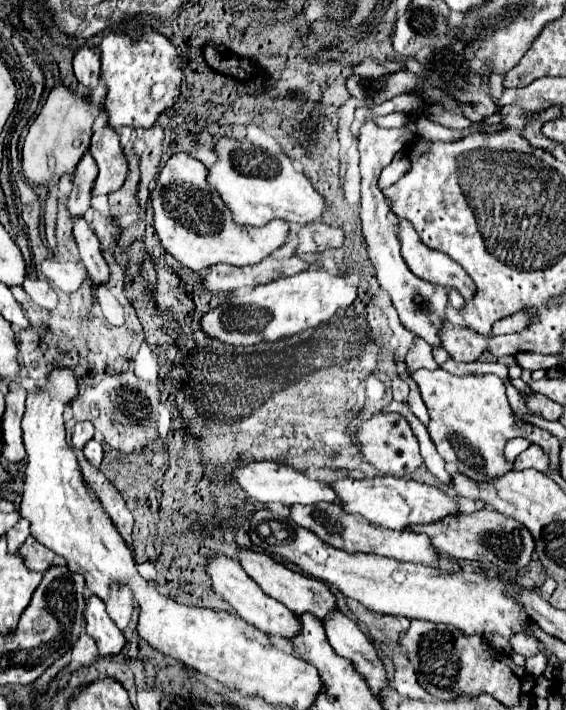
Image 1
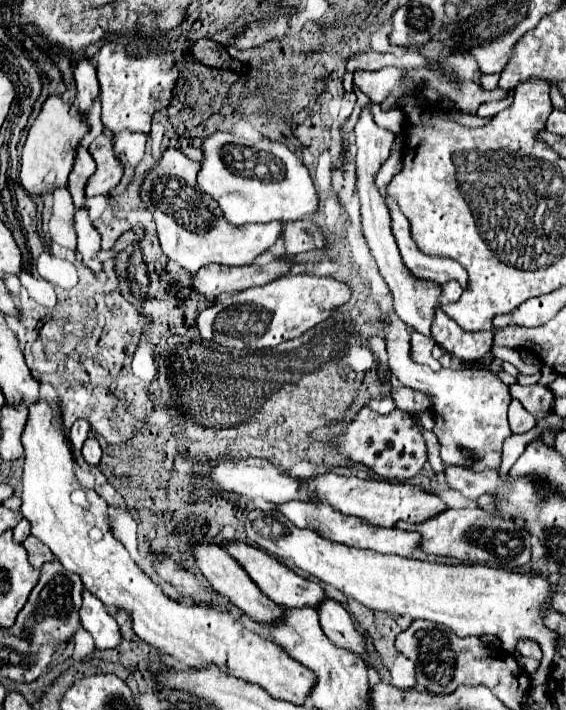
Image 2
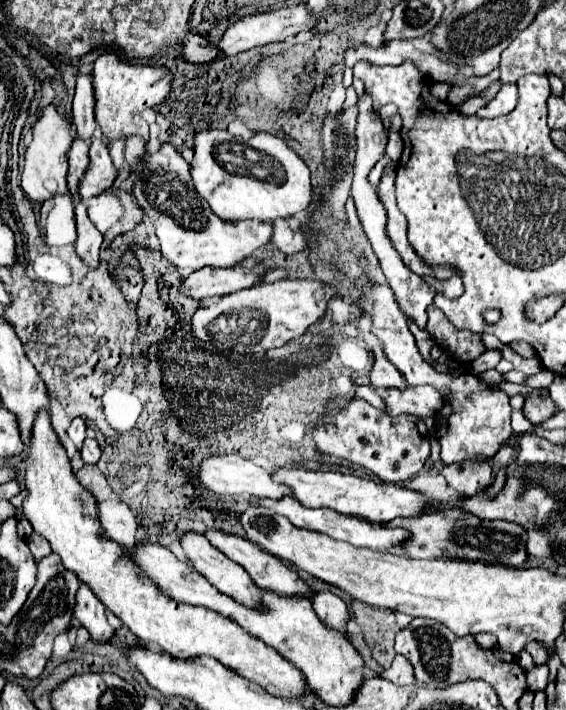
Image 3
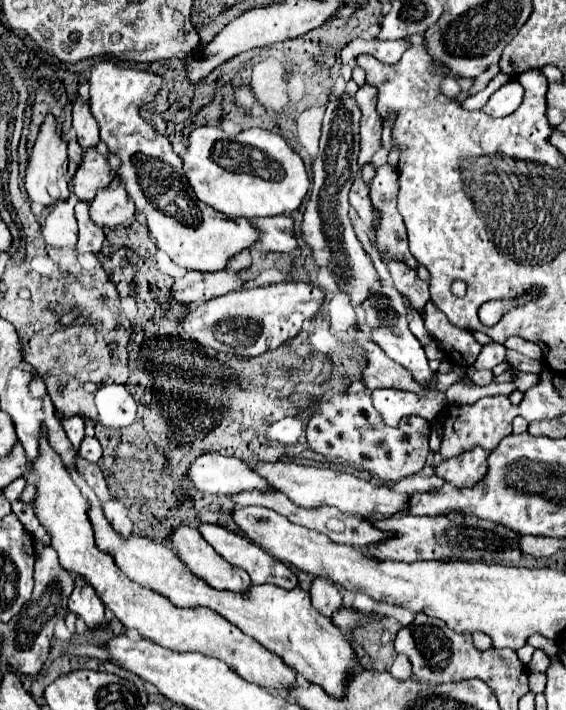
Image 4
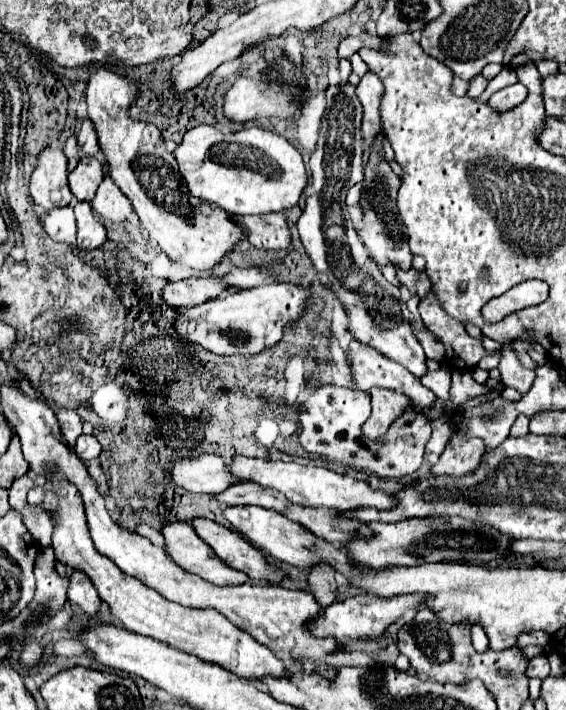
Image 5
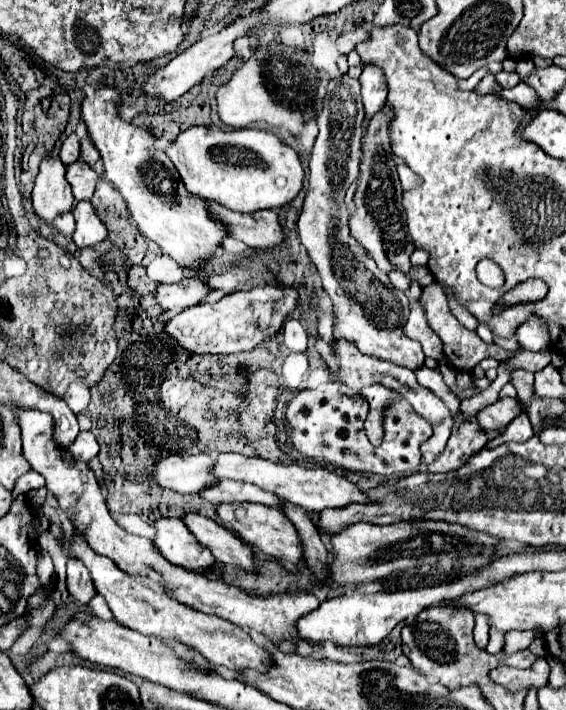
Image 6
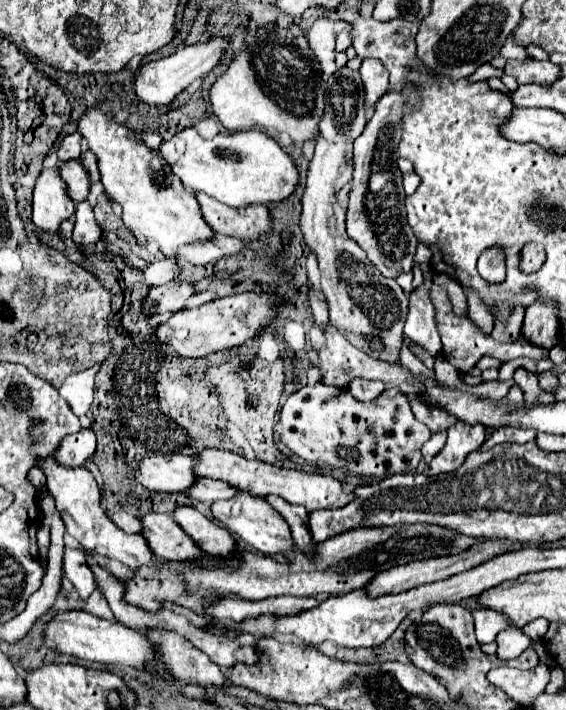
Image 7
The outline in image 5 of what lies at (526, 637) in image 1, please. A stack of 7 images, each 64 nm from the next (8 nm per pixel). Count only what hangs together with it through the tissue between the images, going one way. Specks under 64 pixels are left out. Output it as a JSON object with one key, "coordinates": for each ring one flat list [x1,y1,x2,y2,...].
{"coordinates":[[542,654,542,656,536,656,536,658,532,658,530,660,530,666,526,668,526,678,528,680,532,680,532,678,540,678,540,680,546,680,548,678,548,674,550,674,550,666,548,666,548,660,546,660,546,656]]}

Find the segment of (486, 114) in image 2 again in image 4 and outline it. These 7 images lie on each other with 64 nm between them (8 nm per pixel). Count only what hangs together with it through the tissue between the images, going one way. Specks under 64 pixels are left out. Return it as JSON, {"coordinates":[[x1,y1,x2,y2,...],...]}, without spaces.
{"coordinates":[[510,80,486,102,482,110,490,116,508,116,522,104,522,98,524,98,524,88,516,80]]}

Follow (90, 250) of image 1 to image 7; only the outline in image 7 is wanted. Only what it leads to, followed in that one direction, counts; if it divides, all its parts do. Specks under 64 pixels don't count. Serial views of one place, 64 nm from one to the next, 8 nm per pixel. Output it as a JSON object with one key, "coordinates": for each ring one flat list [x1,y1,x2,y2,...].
{"coordinates":[[84,200,76,206,76,226,74,226,74,242,78,246,96,244,102,238,102,228,96,224,92,206]]}

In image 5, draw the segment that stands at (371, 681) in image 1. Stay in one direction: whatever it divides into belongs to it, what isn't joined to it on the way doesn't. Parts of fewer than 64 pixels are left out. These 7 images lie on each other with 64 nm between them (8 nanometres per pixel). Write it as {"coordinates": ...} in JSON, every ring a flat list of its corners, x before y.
{"coordinates":[[326,562,314,564,308,572,310,588,316,594,318,604,322,604,322,606,328,606,336,600,336,578,334,578,334,574,336,574,336,570]]}

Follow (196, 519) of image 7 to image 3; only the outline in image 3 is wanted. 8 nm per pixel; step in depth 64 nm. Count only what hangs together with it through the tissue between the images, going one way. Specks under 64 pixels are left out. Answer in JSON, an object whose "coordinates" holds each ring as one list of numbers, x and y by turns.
{"coordinates":[[216,528,206,530,204,536,206,536,206,538,212,542,212,546,218,548,224,556,228,556,232,562,240,564,240,566,250,574,250,578,254,580,256,586,260,586,260,588,270,588,270,590,274,590,274,592,278,592,278,594,286,594,286,596,290,596,290,594,304,594,304,596,308,596,308,598,312,596,312,590,308,590,308,586,298,578,298,574,296,574,292,568,288,568,288,566,286,566,282,560,278,560,276,556,272,556,272,554,260,550,260,548,258,548,256,544,252,544,250,540,240,538,240,536,234,536,234,534,226,534,226,532,216,530]]}

